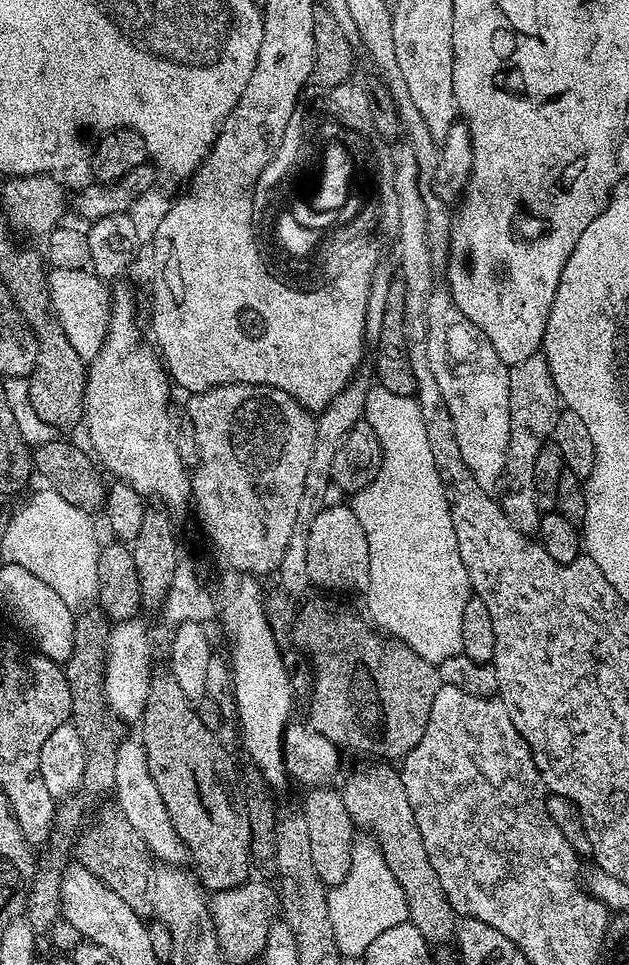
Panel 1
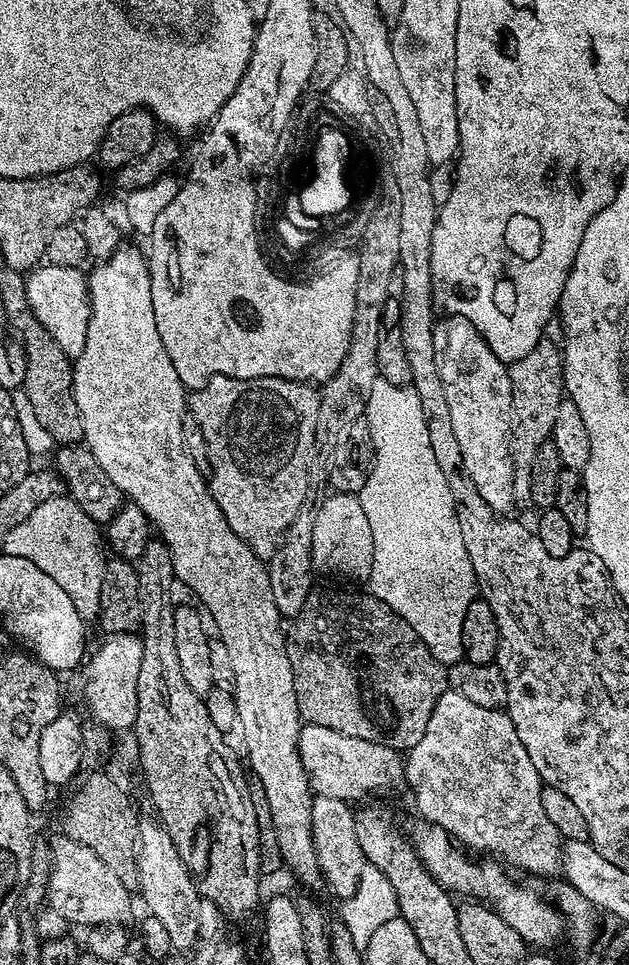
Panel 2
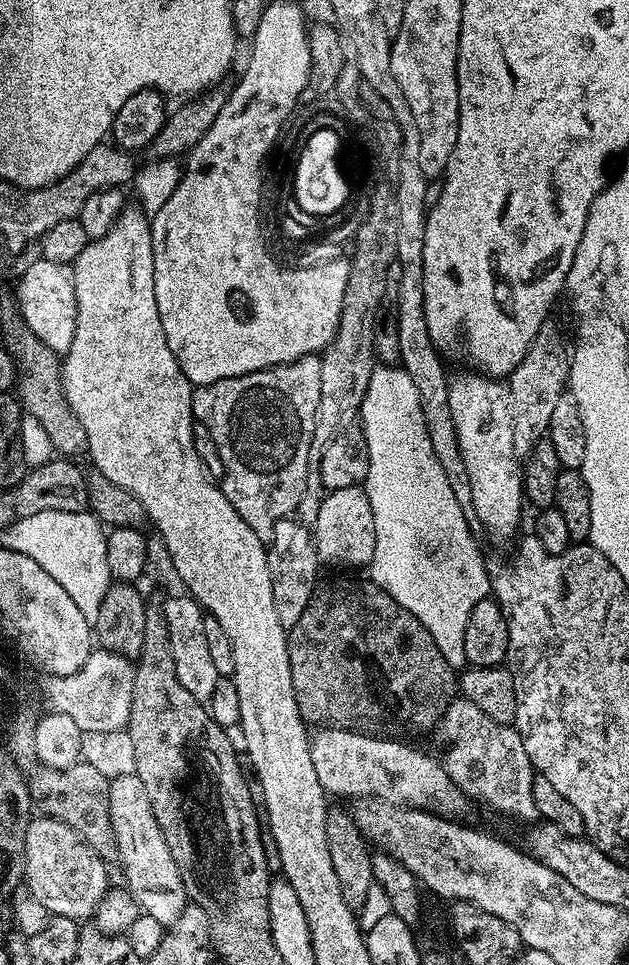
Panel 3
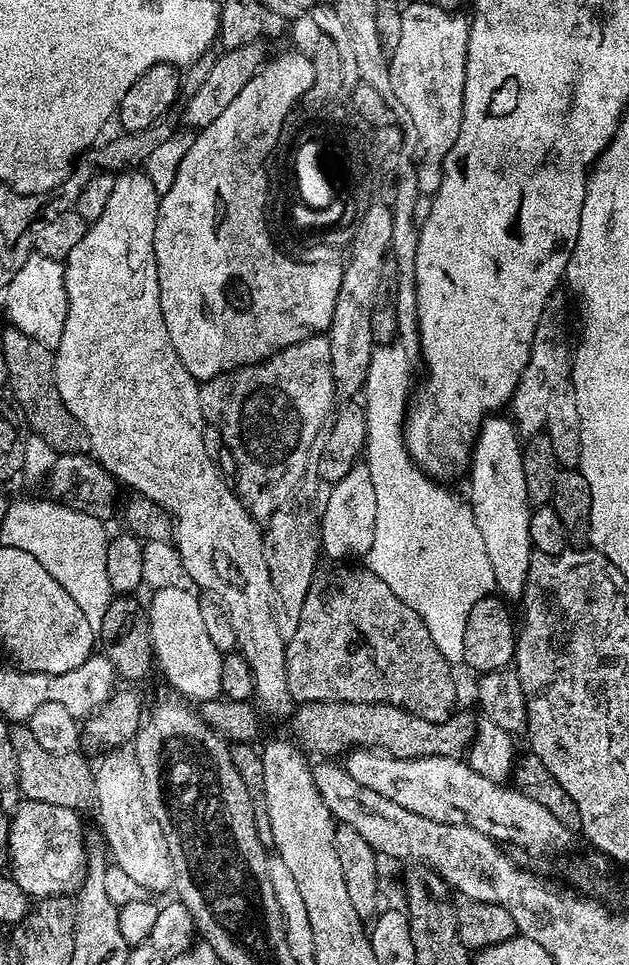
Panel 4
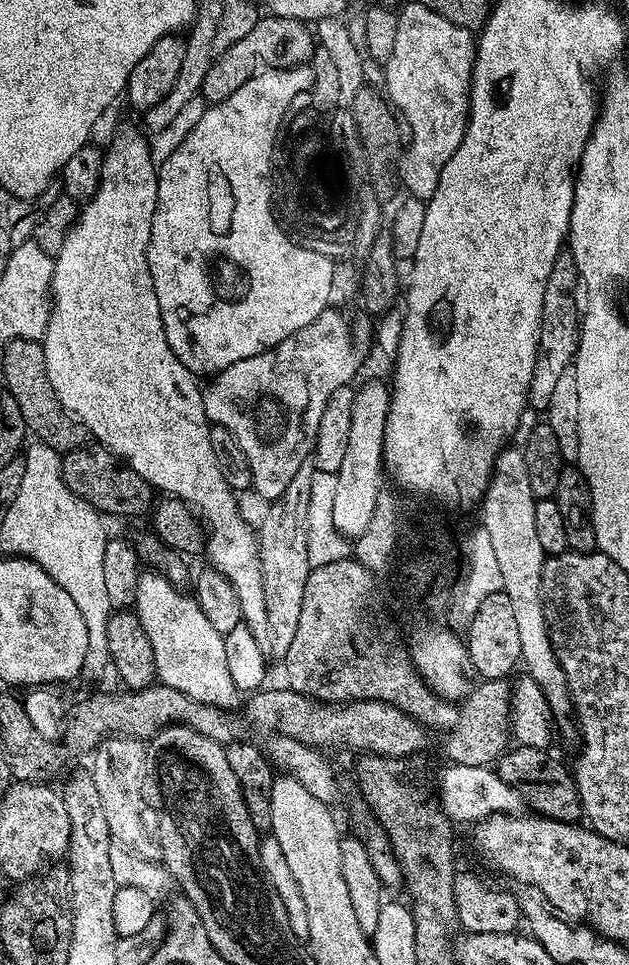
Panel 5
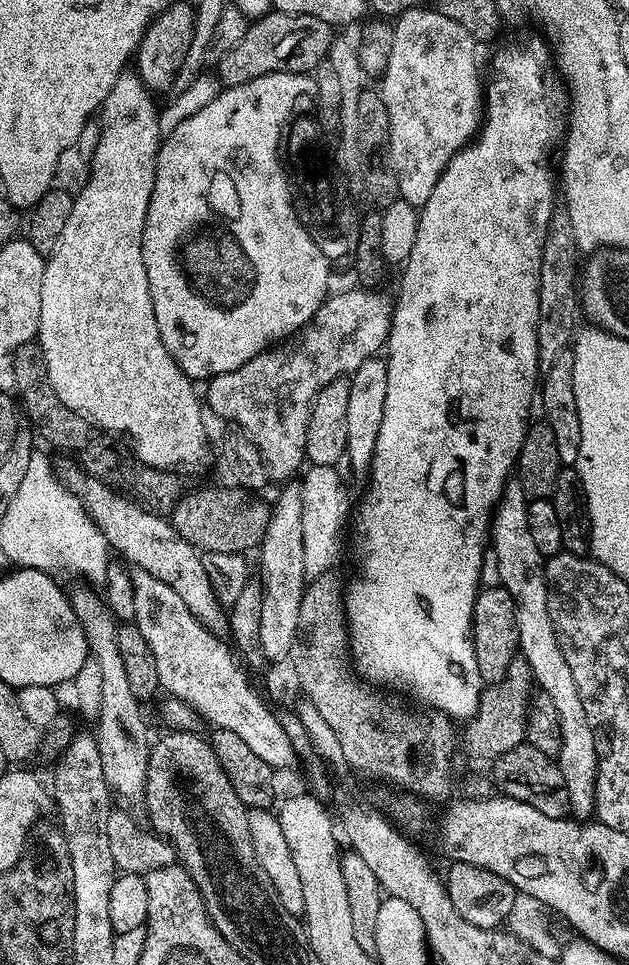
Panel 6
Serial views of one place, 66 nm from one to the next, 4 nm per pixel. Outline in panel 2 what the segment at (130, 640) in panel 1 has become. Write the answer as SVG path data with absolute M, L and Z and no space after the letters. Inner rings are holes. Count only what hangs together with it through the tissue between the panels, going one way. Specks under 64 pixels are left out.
M108 638L108 641L89 655L84 672L84 704L93 721L113 733L131 729L138 714L138 666L140 665L140 638Z

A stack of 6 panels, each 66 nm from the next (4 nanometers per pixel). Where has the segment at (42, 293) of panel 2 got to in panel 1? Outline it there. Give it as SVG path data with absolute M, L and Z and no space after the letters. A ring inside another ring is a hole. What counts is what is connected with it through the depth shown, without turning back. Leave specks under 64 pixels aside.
M52 268L47 273L48 297L52 303L52 312L62 326L70 346L86 362L91 362L102 350L108 333L108 319L112 309L109 289L105 281L88 270L58 270Z

